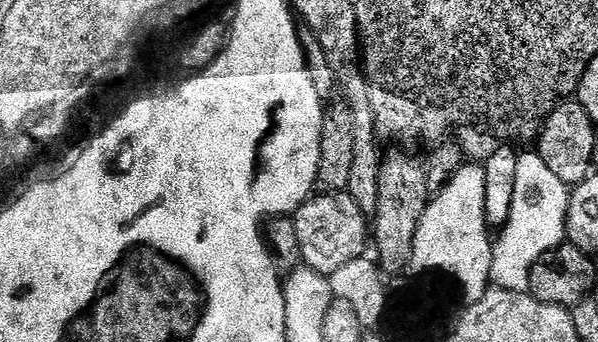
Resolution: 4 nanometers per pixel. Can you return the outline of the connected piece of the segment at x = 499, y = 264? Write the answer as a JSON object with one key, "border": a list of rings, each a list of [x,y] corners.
{"border":[[[526,151],[519,155],[517,161],[516,186],[515,194],[512,197],[511,213],[508,214],[506,224],[503,225],[493,241],[494,253],[490,271],[490,283],[493,287],[513,292],[529,292],[532,266],[541,256],[548,254],[553,248],[559,248],[566,240],[566,215],[570,205],[570,188],[567,184],[560,182],[560,178],[556,178],[556,174],[552,174],[552,170],[548,170],[544,158],[540,158],[537,151]]]}

